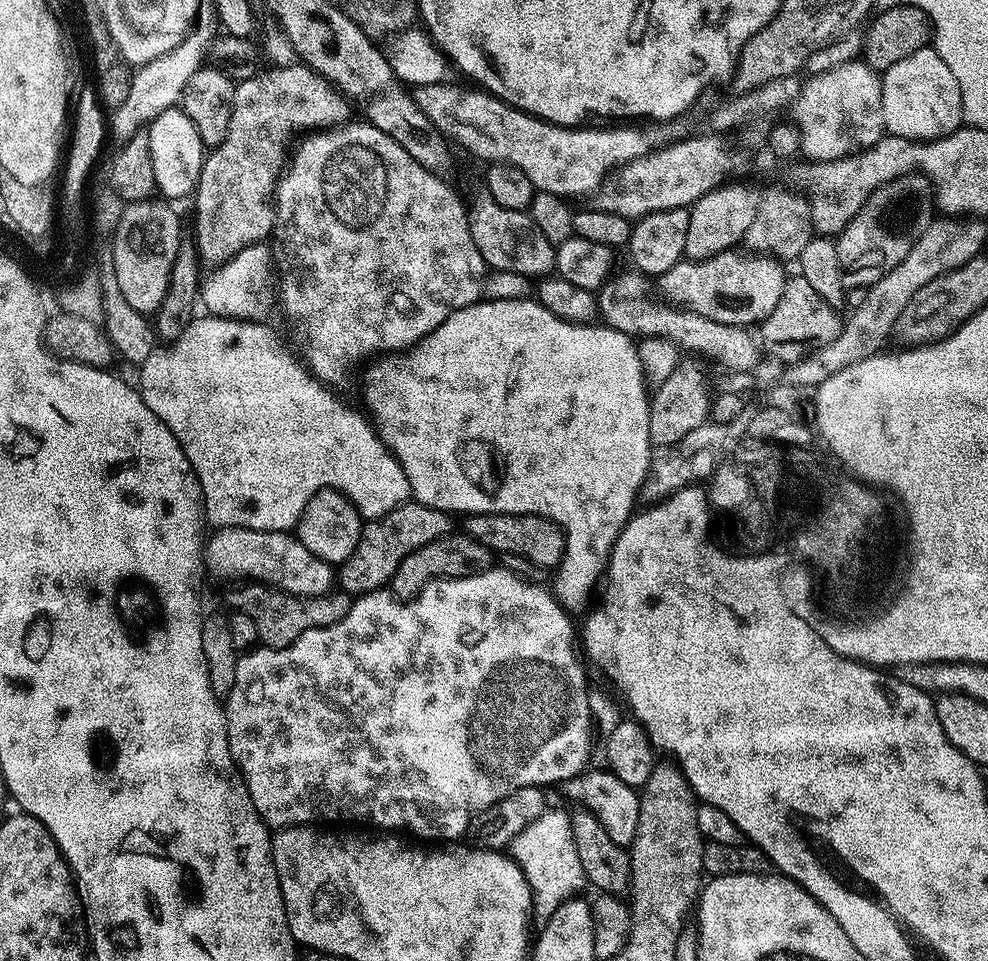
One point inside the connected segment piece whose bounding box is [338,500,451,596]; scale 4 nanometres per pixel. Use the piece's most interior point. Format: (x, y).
(383, 543)

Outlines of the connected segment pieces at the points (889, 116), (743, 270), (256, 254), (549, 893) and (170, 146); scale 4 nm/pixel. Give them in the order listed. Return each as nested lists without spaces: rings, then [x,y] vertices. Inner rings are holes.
[[[931,46],[919,48],[914,54],[894,62],[882,74],[882,114],[884,127],[893,136],[911,140],[936,140],[961,127],[964,107],[960,87],[950,74],[950,66]]]
[[[729,250],[722,254],[714,254],[705,260],[689,260],[687,258],[679,260],[670,270],[666,270],[663,276],[659,277],[659,289],[668,294],[667,299],[671,303],[687,308],[689,312],[696,312],[702,318],[710,318],[714,322],[723,324],[759,325],[768,317],[770,310],[774,310],[774,306],[778,306],[778,298],[782,298],[786,279],[785,265],[772,254],[761,254],[756,250],[740,251]]]
[[[265,243],[251,244],[230,259],[221,261],[216,269],[205,273],[201,281],[200,300],[211,315],[232,320],[265,321],[276,300],[271,251]]]
[[[549,807],[510,845],[510,855],[524,871],[528,885],[532,888],[532,900],[537,913],[546,918],[562,906],[562,902],[573,899],[580,887],[585,887],[582,862],[578,862],[578,850],[574,850],[574,834],[570,826],[570,815],[560,808]]]
[[[177,106],[162,110],[162,114],[158,114],[158,118],[147,125],[146,131],[150,138],[150,162],[154,162],[156,192],[172,202],[177,202],[183,196],[191,197],[196,191],[196,183],[200,181],[206,155],[206,145],[202,138],[198,138],[194,122],[186,118],[183,108]]]

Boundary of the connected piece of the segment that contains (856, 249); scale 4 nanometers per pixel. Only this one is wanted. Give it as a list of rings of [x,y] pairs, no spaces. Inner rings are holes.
[[[907,172],[904,176],[899,176],[878,186],[878,190],[874,190],[870,194],[870,198],[866,198],[862,210],[858,210],[858,214],[854,214],[854,218],[850,218],[848,225],[835,237],[838,262],[840,269],[844,272],[842,282],[845,289],[867,289],[877,280],[881,280],[890,270],[894,270],[894,266],[898,266],[898,262],[902,262],[902,258],[906,258],[906,254],[910,254],[914,242],[918,242],[918,238],[922,238],[926,226],[930,226],[933,218],[934,189],[932,181],[927,176],[918,172]]]

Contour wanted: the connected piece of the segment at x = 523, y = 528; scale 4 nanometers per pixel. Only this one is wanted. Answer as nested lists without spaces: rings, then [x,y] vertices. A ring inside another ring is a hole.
[[[473,512],[463,517],[463,531],[493,554],[517,556],[536,568],[552,568],[565,559],[566,537],[553,522],[534,514],[498,514],[497,512]]]

